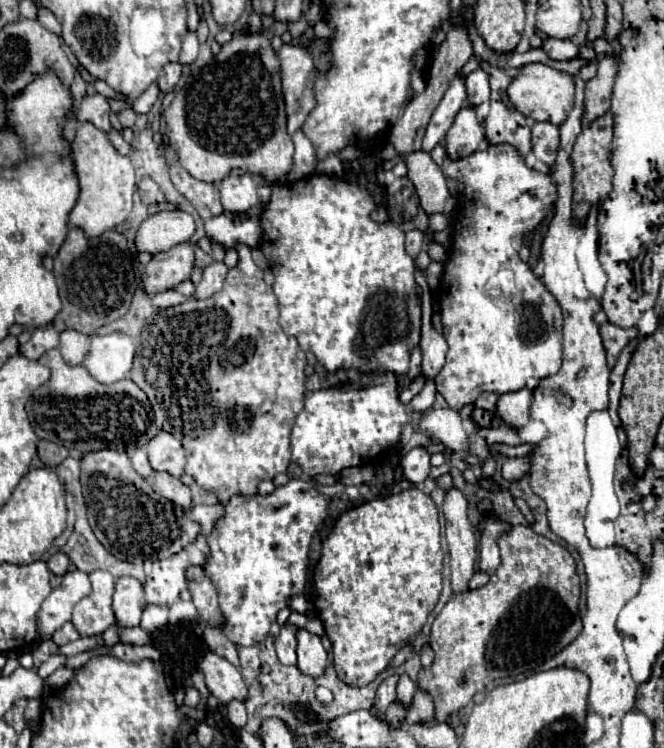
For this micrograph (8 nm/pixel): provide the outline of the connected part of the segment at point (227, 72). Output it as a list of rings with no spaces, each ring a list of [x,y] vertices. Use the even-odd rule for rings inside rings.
[[[233,33],[233,39],[221,47],[221,51],[205,67],[193,69],[193,81],[183,87],[171,105],[163,111],[165,137],[175,149],[179,163],[187,173],[205,183],[219,183],[231,169],[239,167],[247,173],[259,173],[269,181],[285,177],[293,169],[293,141],[287,133],[285,101],[281,93],[279,59],[271,47],[271,41],[257,35]]]

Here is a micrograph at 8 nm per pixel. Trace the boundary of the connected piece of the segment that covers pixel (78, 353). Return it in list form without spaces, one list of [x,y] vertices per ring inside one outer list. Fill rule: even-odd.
[[[61,331],[59,333],[59,351],[69,365],[79,365],[89,351],[91,337],[79,331]]]

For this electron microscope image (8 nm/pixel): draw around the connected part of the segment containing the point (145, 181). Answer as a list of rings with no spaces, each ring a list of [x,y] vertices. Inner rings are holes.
[[[143,177],[143,179],[139,181],[137,189],[139,189],[139,195],[141,195],[141,199],[143,199],[145,205],[155,203],[155,201],[163,201],[163,193],[161,193],[161,189],[159,189],[157,183],[155,183],[153,179],[149,179],[149,177]]]

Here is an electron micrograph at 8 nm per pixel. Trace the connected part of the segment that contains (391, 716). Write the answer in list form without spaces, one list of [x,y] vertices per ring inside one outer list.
[[[393,703],[389,709],[387,709],[387,723],[401,723],[403,717],[405,717],[407,709],[399,703]]]

